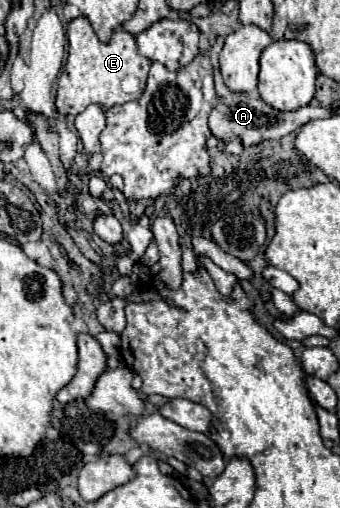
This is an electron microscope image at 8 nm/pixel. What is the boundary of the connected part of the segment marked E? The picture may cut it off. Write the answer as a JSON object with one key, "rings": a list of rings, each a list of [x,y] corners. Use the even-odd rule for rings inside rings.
{"rings":[[[84,16],[68,22],[68,60],[58,78],[56,108],[64,116],[78,116],[88,104],[100,104],[102,108],[112,108],[116,104],[126,104],[138,100],[146,88],[146,76],[150,70],[150,60],[140,56],[136,40],[124,28],[116,28],[108,42],[100,42],[94,34],[90,22]]]}

